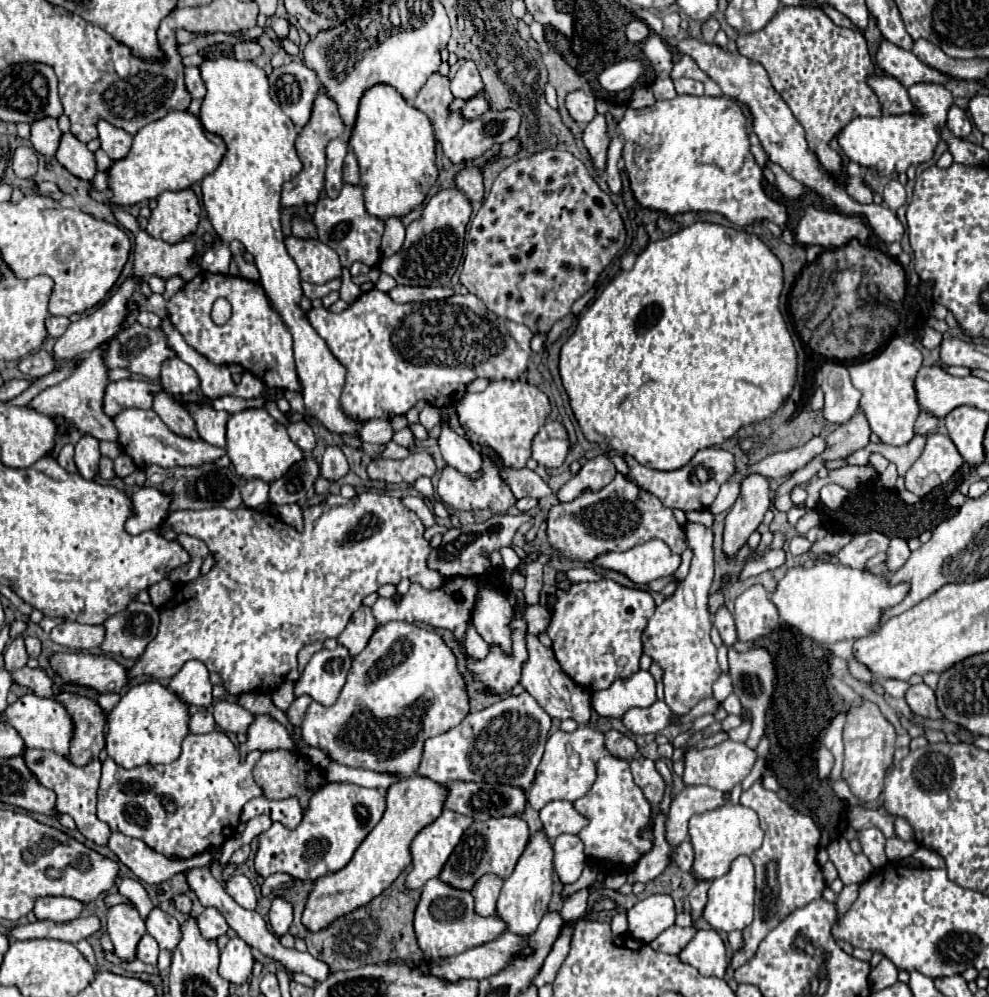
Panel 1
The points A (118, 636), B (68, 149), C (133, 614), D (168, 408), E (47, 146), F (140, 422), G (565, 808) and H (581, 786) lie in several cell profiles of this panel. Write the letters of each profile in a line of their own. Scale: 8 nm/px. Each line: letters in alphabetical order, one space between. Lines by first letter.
A C
B
D
E
F
G
H

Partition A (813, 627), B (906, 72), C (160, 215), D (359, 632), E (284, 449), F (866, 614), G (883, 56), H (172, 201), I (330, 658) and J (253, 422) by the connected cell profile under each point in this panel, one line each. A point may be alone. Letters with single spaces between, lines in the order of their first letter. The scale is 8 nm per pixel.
A F
B G
C H
D
E J
I

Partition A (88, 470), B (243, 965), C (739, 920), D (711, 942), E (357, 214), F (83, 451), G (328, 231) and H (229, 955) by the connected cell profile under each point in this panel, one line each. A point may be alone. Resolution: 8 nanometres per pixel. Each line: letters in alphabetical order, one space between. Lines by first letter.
A F
B H
C
D
E G

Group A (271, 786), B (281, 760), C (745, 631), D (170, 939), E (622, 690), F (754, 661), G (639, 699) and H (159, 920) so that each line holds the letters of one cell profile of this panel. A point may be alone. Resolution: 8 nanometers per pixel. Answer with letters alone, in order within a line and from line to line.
A B
C
D H
E G
F

